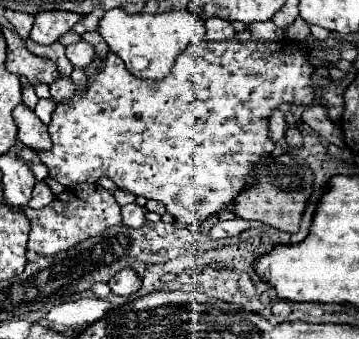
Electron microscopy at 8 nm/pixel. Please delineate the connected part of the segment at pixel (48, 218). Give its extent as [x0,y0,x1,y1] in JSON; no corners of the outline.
[23,183,121,255]

